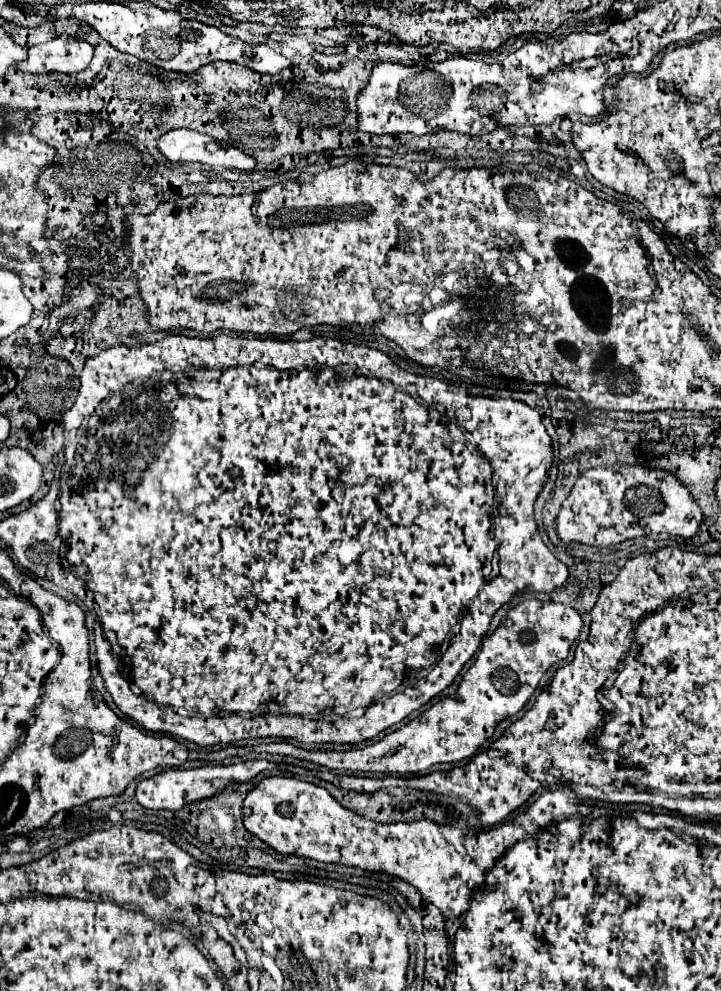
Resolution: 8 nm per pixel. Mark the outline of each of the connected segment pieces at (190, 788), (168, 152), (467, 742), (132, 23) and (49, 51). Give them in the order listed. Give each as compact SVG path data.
M254 759L254 761L242 761L242 763L234 763L234 765L208 765L208 767L200 767L200 769L168 769L162 771L150 779L144 779L138 783L136 787L136 801L146 807L146 809L182 809L188 803L196 803L200 799L208 799L214 795L214 781L220 783L232 783L232 781L246 781L254 775L258 775L260 771L270 769L270 761L264 759Z
M174 129L158 139L158 149L170 161L198 161L212 167L234 167L240 171L254 171L256 159L210 135Z
M526 599L512 607L498 629L482 643L476 663L464 673L458 691L454 697L444 697L438 703L434 703L428 711L424 711L420 717L414 721L402 725L398 731L388 733L382 741L372 743L362 749L350 749L350 751L310 751L296 747L286 741L274 741L270 745L252 746L251 750L262 753L267 752L278 755L292 755L296 759L306 759L330 769L350 769L350 771L374 771L374 773L418 773L424 771L436 763L456 763L466 757L472 757L476 749L494 733L498 723L504 719L516 715L526 701L534 695L538 681L542 675L548 671L550 665L562 661L568 657L572 643L578 639L582 629L582 619L576 609L564 605L564 603L554 603L554 601L540 601L540 599Z
M78 3L72 9L72 15L86 21L96 29L96 33L106 40L112 47L136 55L138 59L144 59L164 71L176 71L176 73L192 73L200 69L206 63L222 63L230 61L232 65L248 65L258 69L260 73L276 75L284 69L290 69L290 59L286 59L282 53L272 51L270 47L258 43L250 45L240 41L238 37L230 37L222 33L218 27L204 25L194 19L184 19L178 11L164 11L156 7L154 3Z
M60 35L42 45L32 45L26 61L18 63L18 67L30 73L78 73L84 71L92 61L92 51L94 47L84 39Z

